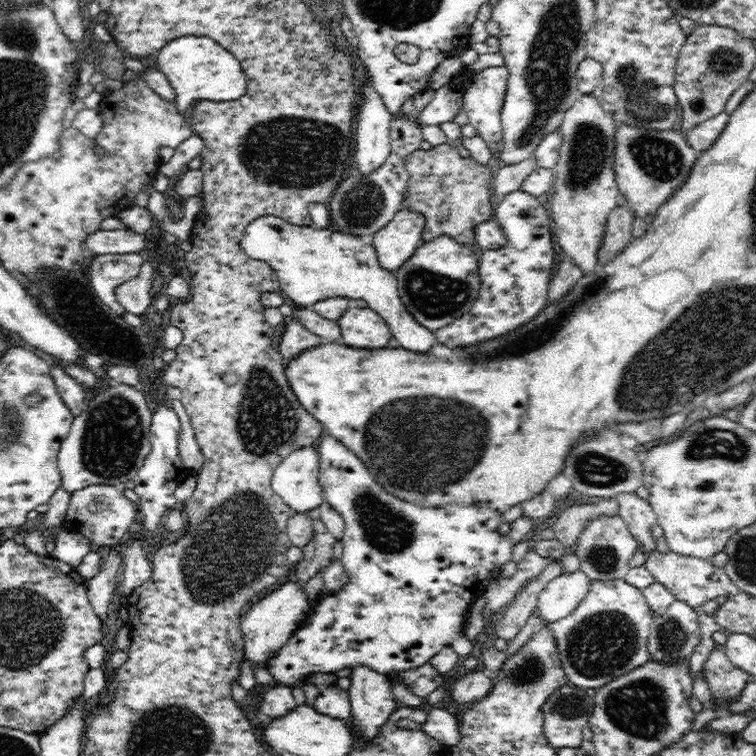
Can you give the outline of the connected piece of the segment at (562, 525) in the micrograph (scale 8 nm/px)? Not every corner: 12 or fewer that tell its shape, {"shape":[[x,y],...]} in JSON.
{"shape":[[614,498],[568,505],[551,528],[570,550],[586,524],[619,515]]}

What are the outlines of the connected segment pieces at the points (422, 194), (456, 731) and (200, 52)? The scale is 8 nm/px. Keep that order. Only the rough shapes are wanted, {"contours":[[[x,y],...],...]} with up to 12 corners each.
{"contours":[[[448,143],[404,157],[422,242],[475,247],[492,170]],[[441,705],[426,713],[422,730],[440,744],[460,741],[460,723]],[[206,36],[159,51],[158,70],[187,115],[247,89],[241,63]]]}

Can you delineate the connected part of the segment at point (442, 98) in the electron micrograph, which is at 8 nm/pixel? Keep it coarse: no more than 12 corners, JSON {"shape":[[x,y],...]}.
{"shape":[[451,85],[437,88],[414,120],[439,126],[462,110],[463,94]]}

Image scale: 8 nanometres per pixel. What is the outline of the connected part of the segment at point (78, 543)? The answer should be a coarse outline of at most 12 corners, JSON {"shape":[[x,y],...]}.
{"shape":[[63,530],[55,539],[53,558],[76,567],[92,552],[79,533]]}

